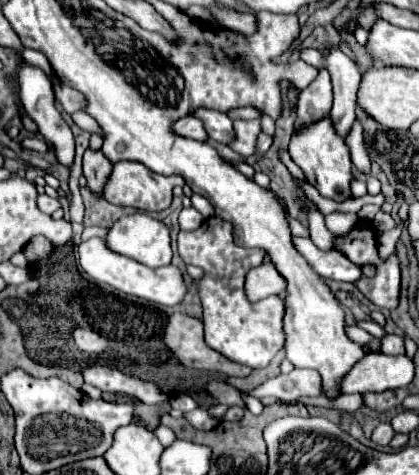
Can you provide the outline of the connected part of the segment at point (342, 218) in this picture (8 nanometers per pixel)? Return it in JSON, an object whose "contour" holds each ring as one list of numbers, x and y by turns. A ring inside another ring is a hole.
{"contour":[[333,212,333,214,327,214,325,216,325,222,327,222,327,228,335,234,343,234,343,232,349,232,353,228,353,214,347,214,347,212]]}

